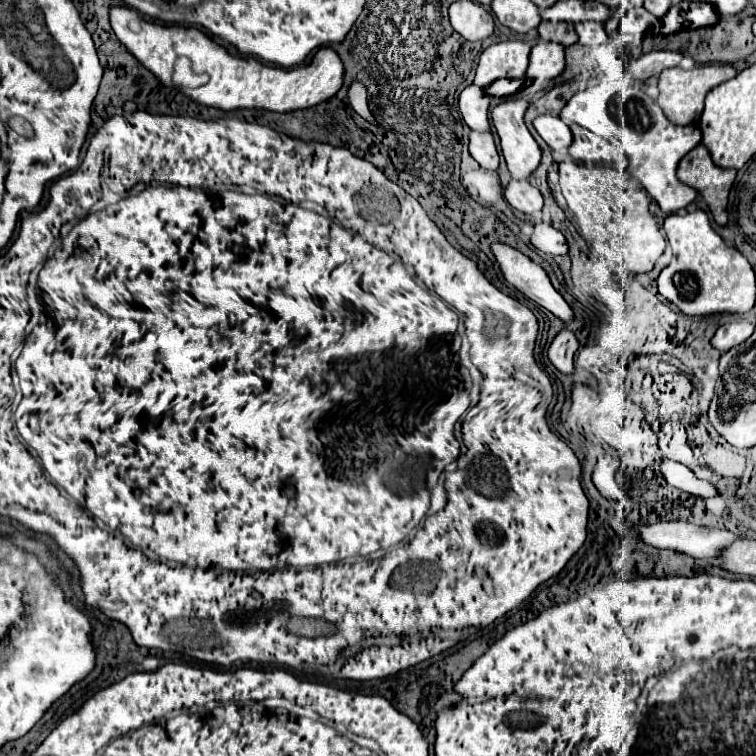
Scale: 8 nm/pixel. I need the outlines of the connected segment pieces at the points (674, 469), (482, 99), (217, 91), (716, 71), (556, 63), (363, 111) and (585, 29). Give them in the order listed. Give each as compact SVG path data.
M664 461L662 463L662 475L666 477L666 481L674 487L678 487L680 491L686 491L690 495L708 499L708 497L718 497L718 491L712 487L712 483L698 479L688 467L674 463L674 461Z
M468 85L460 93L460 113L464 123L470 129L476 131L490 131L490 121L488 121L488 107L490 107L490 95L484 93L482 87L478 85Z
M112 7L110 9L110 25L120 39L120 43L128 49L128 53L148 69L164 87L170 87L170 69L178 57L190 59L190 69L194 73L206 73L210 77L208 85L198 89L184 89L182 93L192 101L224 111L232 109L264 109L276 113L288 113L296 109L314 107L342 87L344 83L344 67L336 51L330 47L318 49L312 63L298 65L292 69L264 65L256 59L244 59L230 55L224 47L214 43L208 35L204 35L196 27L180 27L180 25L160 25L152 21L142 21L134 9L128 7Z
M698 65L694 69L682 69L682 67L672 67L672 69L664 69L658 77L658 89L660 95L656 99L656 103L660 105L660 109L664 111L664 115L668 117L670 123L674 125L690 125L690 123L698 123L702 111L704 111L704 97L710 89L714 89L716 85L732 79L738 71L732 65Z
M538 41L530 53L530 79L552 79L564 71L564 45Z
M354 79L352 85L348 87L348 99L350 99L352 109L358 115L362 115L368 121L374 121L374 117L370 115L370 109L368 109L368 101L366 101L366 87L358 79Z
M582 21L582 23L576 23L576 33L578 33L578 43L582 45L588 45L588 47L594 47L594 45L602 45L610 39L610 35L604 31L604 25L602 23L596 23L596 21Z

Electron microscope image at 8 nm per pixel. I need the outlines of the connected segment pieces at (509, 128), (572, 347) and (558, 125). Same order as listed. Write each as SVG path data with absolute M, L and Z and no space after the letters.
M506 99L492 109L492 123L500 137L502 155L506 159L508 169L514 179L526 179L538 167L540 155L542 155L538 143L534 141L534 137L528 133L526 125L524 125L524 113L528 107L530 107L530 101L526 101L526 99Z
M560 331L556 335L556 339L552 341L550 349L548 349L548 359L552 361L552 365L566 373L566 375L572 375L574 373L574 353L578 349L578 341L574 337L572 331Z
M540 115L534 119L534 127L540 133L540 137L546 141L546 145L554 151L566 149L572 143L572 133L568 125L562 123L558 117Z

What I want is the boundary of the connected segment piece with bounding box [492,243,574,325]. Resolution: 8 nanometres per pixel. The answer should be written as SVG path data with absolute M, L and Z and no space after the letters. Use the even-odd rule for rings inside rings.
M502 243L492 245L492 251L496 255L496 261L500 263L506 281L514 285L522 295L548 309L564 325L568 325L574 319L574 311L564 301L564 297L552 287L546 271L540 265L530 261L520 251Z

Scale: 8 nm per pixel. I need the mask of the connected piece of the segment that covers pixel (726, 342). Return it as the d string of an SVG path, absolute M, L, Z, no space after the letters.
M748 319L730 321L730 323L724 323L716 329L710 343L718 351L728 351L728 349L744 343L752 335L752 331L754 331L754 323L748 321Z

